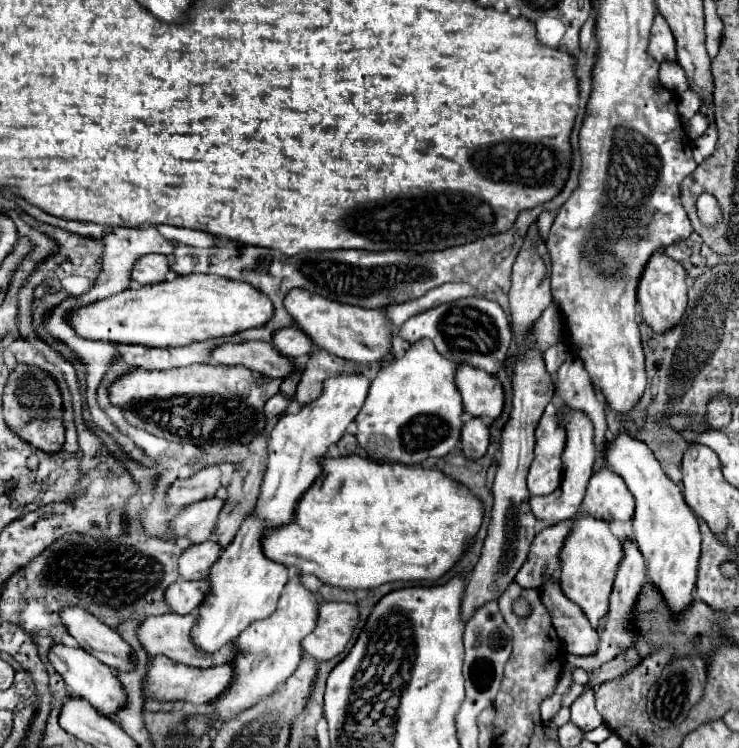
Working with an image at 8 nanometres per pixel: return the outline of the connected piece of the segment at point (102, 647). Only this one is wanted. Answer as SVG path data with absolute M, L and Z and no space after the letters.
M69 606L61 610L61 622L67 632L77 640L77 644L99 658L103 664L109 664L113 670L131 670L131 646L119 638L115 630L105 626L93 614L83 608Z

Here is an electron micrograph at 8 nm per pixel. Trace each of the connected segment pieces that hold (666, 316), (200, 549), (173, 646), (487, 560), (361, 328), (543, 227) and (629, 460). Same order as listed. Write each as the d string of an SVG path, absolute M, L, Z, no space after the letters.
M655 252L651 254L651 258L647 260L645 268L643 268L643 274L637 282L637 304L639 304L639 310L641 310L641 316L643 320L655 330L655 332L661 332L661 330L669 330L673 324L679 322L679 318L683 316L685 308L687 308L687 284L685 284L685 268L665 256L663 252Z
M207 540L201 544L193 544L179 556L179 578L181 580L201 580L209 572L209 566L217 560L221 548L217 542Z
M163 614L163 616L149 616L145 622L139 624L137 628L137 638L141 642L141 646L147 650L149 656L157 656L157 654L165 654L177 662L185 662L189 666L197 666L197 668L209 668L209 666L217 666L217 664L225 664L229 660L229 656L233 656L233 644L223 646L219 652L215 654L205 654L201 650L197 650L191 642L189 642L189 630L193 626L193 618L195 614Z
M529 350L529 354L523 354L519 358L519 364L515 366L513 376L513 406L509 420L501 432L501 458L499 458L499 470L495 474L493 484L493 496L495 506L491 512L491 524L487 528L487 538L481 550L481 558L477 566L471 572L471 578L467 582L465 594L463 594L463 620L473 614L473 610L493 598L497 600L503 590L513 582L515 574L527 560L531 542L537 534L533 518L533 512L529 510L529 492L527 492L527 472L533 462L533 448L535 448L535 428L537 422L545 410L545 406L551 402L553 396L553 380L545 370L543 354L539 350Z
M301 288L289 290L283 302L285 302L285 310L289 312L297 328L309 334L313 344L327 350L329 354L341 356L345 360L363 362L363 364L371 364L389 354L389 348L391 348L389 338L393 334L393 326L389 326L389 322L381 318L379 310L367 310L361 306L341 304L341 302L327 300L319 294L313 294Z
M545 210L545 212L539 216L539 220L537 220L537 224L539 224L539 234L541 234L543 240L545 240L547 234L549 234L549 228L551 228L551 224L553 224L553 218L555 218L555 212Z
M621 432L611 442L607 442L603 460L607 468L611 468L625 480L627 488L635 496L633 530L635 542L647 564L649 580L659 586L673 612L683 610L683 606L687 606L687 602L693 602L695 596L697 562L701 550L701 534L693 510L687 506L679 484L675 484L663 472L659 460L653 456L651 448L645 442Z

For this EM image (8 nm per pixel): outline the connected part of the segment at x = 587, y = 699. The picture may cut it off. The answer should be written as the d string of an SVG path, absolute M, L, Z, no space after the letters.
M587 688L573 704L571 704L571 722L583 730L593 730L603 724L601 714L595 710L595 692Z

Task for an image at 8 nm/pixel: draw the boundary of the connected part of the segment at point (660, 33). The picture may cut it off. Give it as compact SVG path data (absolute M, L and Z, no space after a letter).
M657 12L653 26L651 26L651 36L649 36L649 46L647 46L649 56L653 56L657 62L663 60L675 60L675 42L673 34L669 34L669 26L665 24L665 18Z

